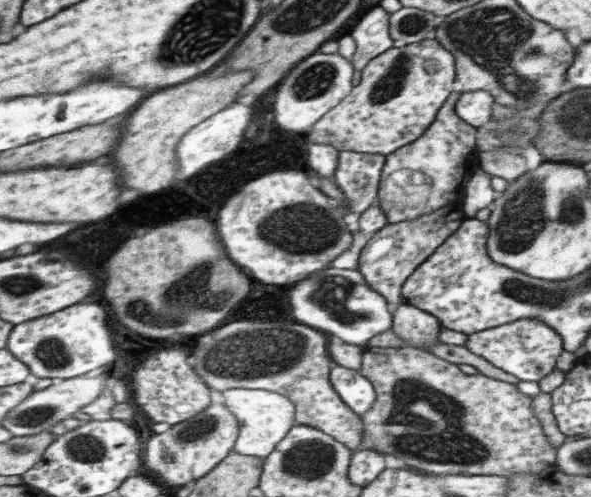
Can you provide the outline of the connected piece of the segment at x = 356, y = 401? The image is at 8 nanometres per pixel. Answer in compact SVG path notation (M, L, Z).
M335 365L330 369L330 381L338 397L359 416L368 412L376 401L376 388L357 370Z

